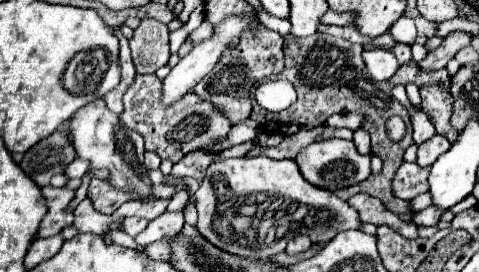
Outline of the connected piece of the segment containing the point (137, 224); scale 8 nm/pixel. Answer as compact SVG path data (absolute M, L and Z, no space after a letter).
M123 218L123 220L119 222L119 228L121 228L125 234L133 236L133 238L135 238L139 232L143 232L145 226L147 226L147 220L143 220L143 218Z

